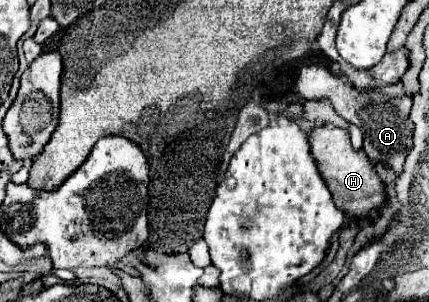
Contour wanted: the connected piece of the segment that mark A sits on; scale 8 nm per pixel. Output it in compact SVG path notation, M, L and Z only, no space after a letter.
M323 65L303 67L297 75L295 91L303 99L315 99L315 101L329 99L339 115L343 115L347 121L355 123L361 129L363 139L365 139L363 149L365 149L367 157L373 163L387 165L389 169L393 169L395 175L401 175L407 151L411 151L411 129L413 129L413 123L409 121L411 97L395 99L395 97L383 95L373 89L359 91L349 81L343 81L341 77L329 73L329 69L325 69Z

